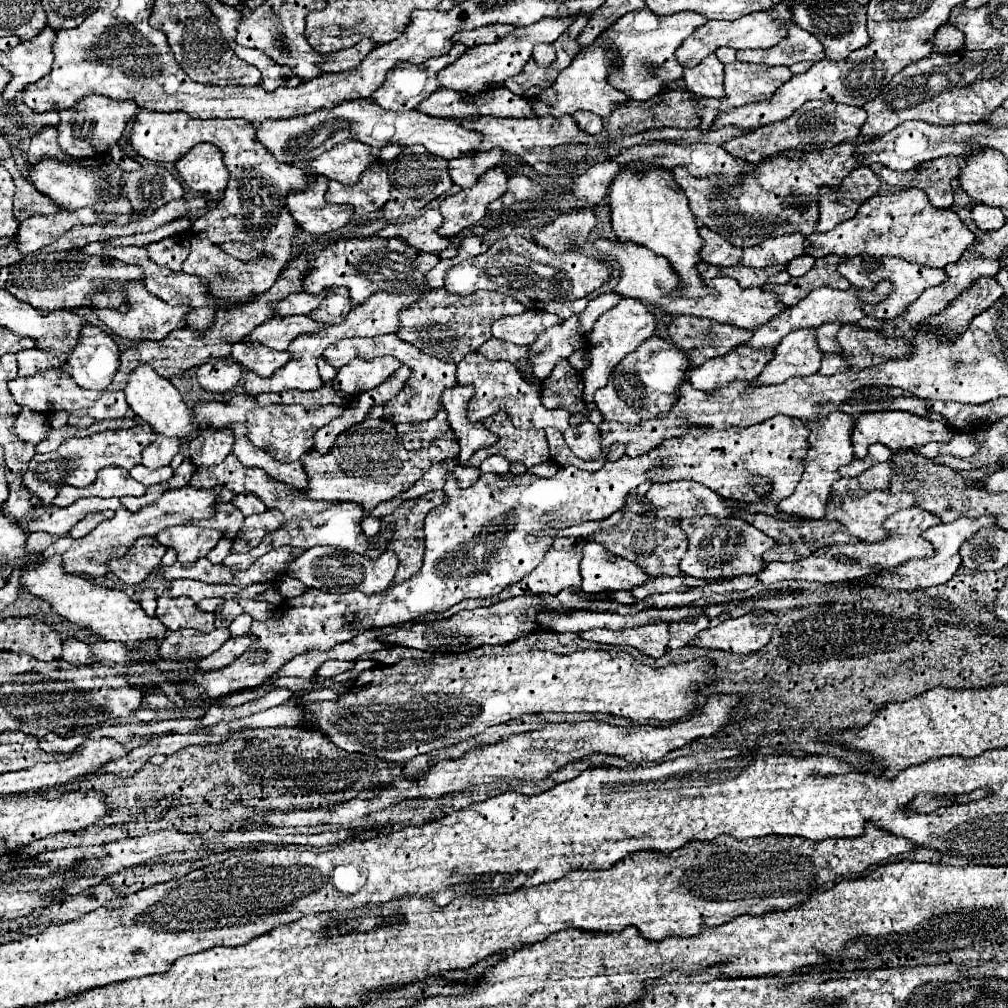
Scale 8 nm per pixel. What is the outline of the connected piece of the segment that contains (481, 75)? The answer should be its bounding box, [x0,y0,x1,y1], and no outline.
[438,17,570,93]

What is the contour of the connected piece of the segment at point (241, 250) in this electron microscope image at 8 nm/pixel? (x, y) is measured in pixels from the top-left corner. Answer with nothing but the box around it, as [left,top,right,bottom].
[222,241,256,261]

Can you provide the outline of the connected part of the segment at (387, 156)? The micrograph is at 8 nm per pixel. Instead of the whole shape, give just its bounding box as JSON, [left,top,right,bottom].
[380,143,402,163]

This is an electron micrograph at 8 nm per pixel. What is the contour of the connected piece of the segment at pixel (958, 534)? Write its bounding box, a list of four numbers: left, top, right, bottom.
[876,515,998,591]

